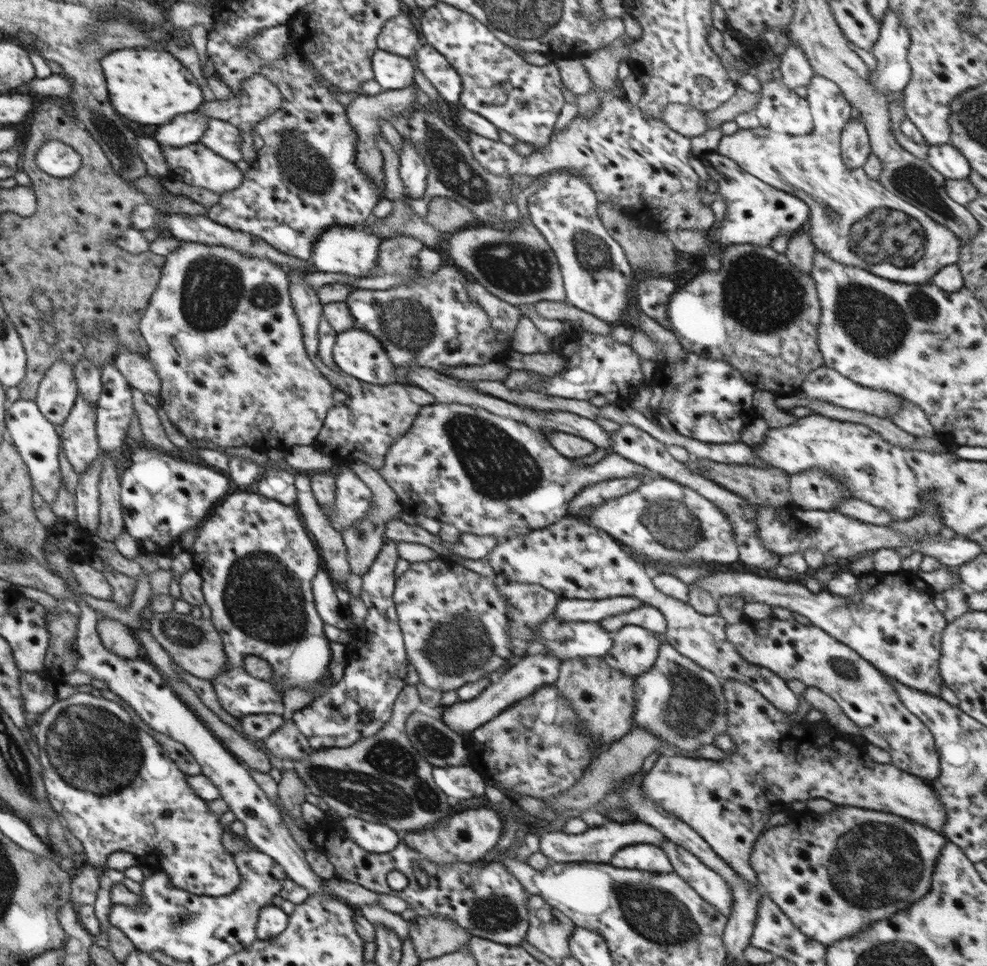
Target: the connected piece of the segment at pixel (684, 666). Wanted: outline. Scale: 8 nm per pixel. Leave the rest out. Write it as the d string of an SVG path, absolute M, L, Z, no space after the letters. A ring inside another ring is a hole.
M667 643L661 644L658 652L650 670L635 676L634 679L635 726L652 732L656 738L660 738L662 744L672 744L687 751L713 744L718 734L724 734L728 730L728 701L722 691L720 678Z

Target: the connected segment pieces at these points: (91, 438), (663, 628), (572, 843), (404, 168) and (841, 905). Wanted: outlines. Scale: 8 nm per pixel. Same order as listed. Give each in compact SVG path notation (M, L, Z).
M79 394L76 397L75 406L66 417L64 424L62 424L61 445L70 464L73 466L73 470L77 474L84 473L93 460L98 457L98 452L100 451L98 437L96 436L96 410L96 404L86 401L86 397Z
M647 603L642 604L642 608L636 608L632 612L622 612L622 614L605 618L599 624L603 630L610 634L629 625L644 628L653 634L666 635L667 632L666 617L659 609Z
M608 822L604 826L598 826L598 828L590 828L588 832L581 834L567 834L561 831L546 832L540 836L540 852L544 853L553 862L604 862L609 863L612 854L618 850L618 848L624 848L626 844L636 844L636 842L648 842L648 844L658 845L658 840L666 841L666 836L660 834L660 830L656 830L648 824L642 824L640 822L626 822L626 824L618 824L618 822Z
M404 138L398 155L400 156L399 176L404 184L407 196L410 199L424 198L428 168L414 147L414 143L410 139Z
M837 805L832 811L826 811L823 813L816 813L805 811L801 814L797 814L794 818L783 825L777 825L768 830L764 830L754 842L752 846L752 852L750 852L750 865L752 869L756 871L756 877L758 877L759 886L762 890L768 893L770 899L774 901L782 912L790 918L792 924L802 932L806 934L808 938L820 942L825 947L830 946L838 942L838 940L844 940L844 938L850 938L864 930L864 928L870 927L870 924L878 922L878 920L884 920L886 916L896 914L908 906L912 906L913 903L920 900L922 896L928 894L930 886L932 884L932 874L936 866L938 858L940 858L940 850L944 848L947 842L945 836L942 833L928 828L928 826L922 826L918 822L912 822L902 816L896 816L886 814L886 812L880 812L875 810L866 810L863 808Z

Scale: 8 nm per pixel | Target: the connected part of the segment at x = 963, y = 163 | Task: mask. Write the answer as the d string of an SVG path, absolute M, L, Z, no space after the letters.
M949 142L934 146L929 145L926 162L946 179L964 180L964 178L969 178L971 172L966 158Z

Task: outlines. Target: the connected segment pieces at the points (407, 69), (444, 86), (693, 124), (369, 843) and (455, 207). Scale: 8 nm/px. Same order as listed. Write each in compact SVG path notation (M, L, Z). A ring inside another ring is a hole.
M377 50L372 60L374 79L382 90L402 90L414 81L414 66L409 58Z
M425 43L415 54L418 70L428 79L438 95L449 104L457 105L462 91L462 82L455 68L442 54Z
M668 104L662 112L662 121L674 132L689 139L693 136L702 136L708 131L705 113L686 104Z
M356 816L343 818L340 824L350 840L371 853L390 852L400 842L396 831L385 824L366 822Z
M433 196L428 202L428 213L425 217L426 222L440 232L454 233L470 226L476 226L480 220L474 216L468 208L458 204L447 196Z

